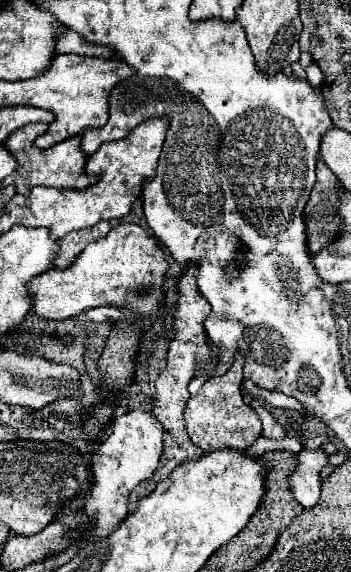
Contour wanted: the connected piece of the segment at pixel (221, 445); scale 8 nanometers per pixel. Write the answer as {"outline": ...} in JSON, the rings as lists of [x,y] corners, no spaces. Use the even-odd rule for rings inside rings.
{"outline":[[[236,351],[232,367],[224,375],[210,377],[202,389],[190,397],[186,405],[186,431],[194,445],[198,445],[202,451],[214,451],[214,449],[246,449],[250,447],[262,433],[262,423],[256,415],[256,411],[244,403],[242,399],[242,363],[244,353]],[[210,395],[214,395],[210,399]]]}

